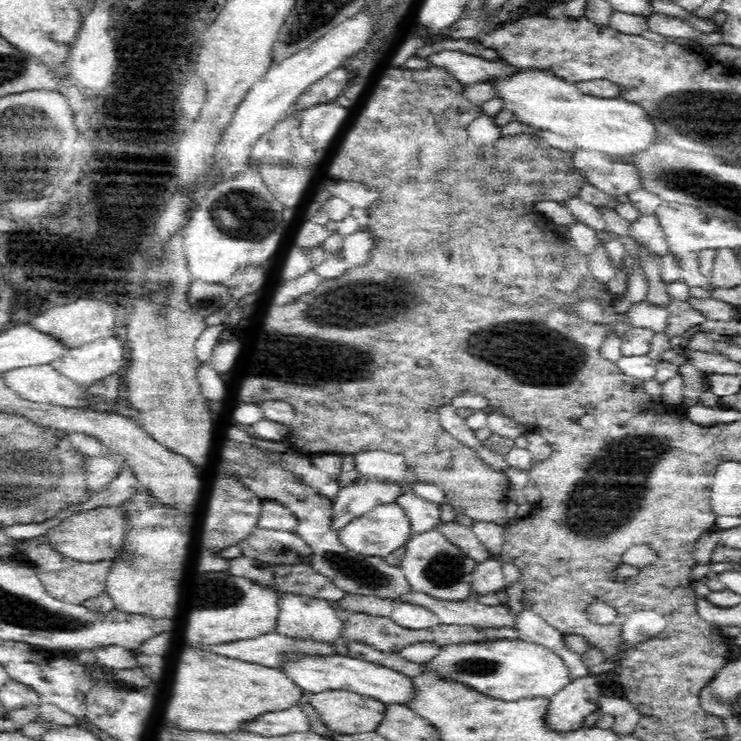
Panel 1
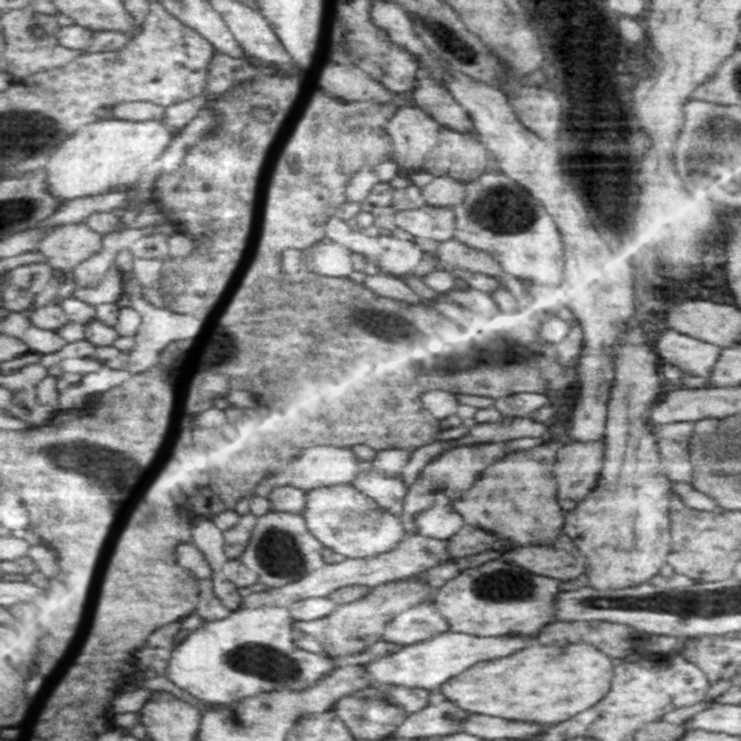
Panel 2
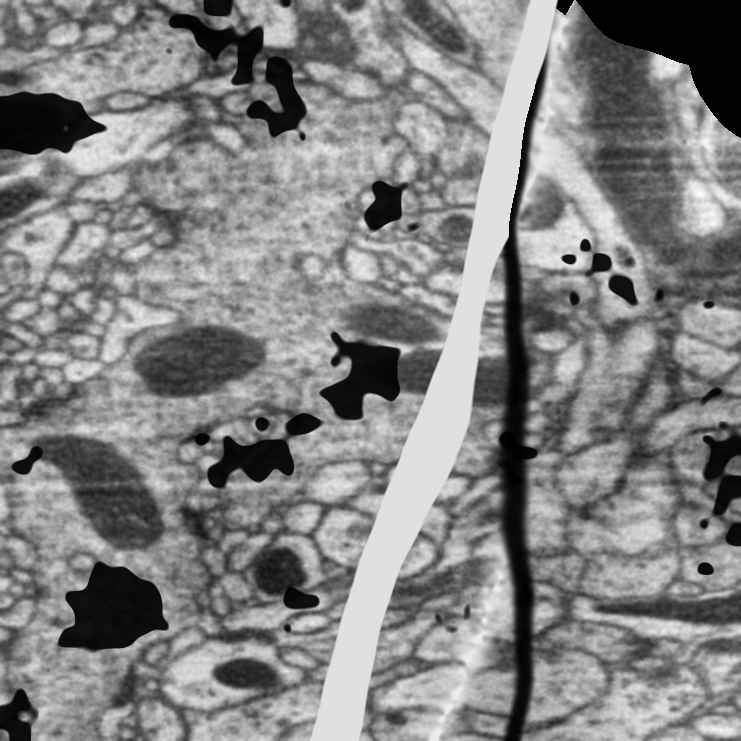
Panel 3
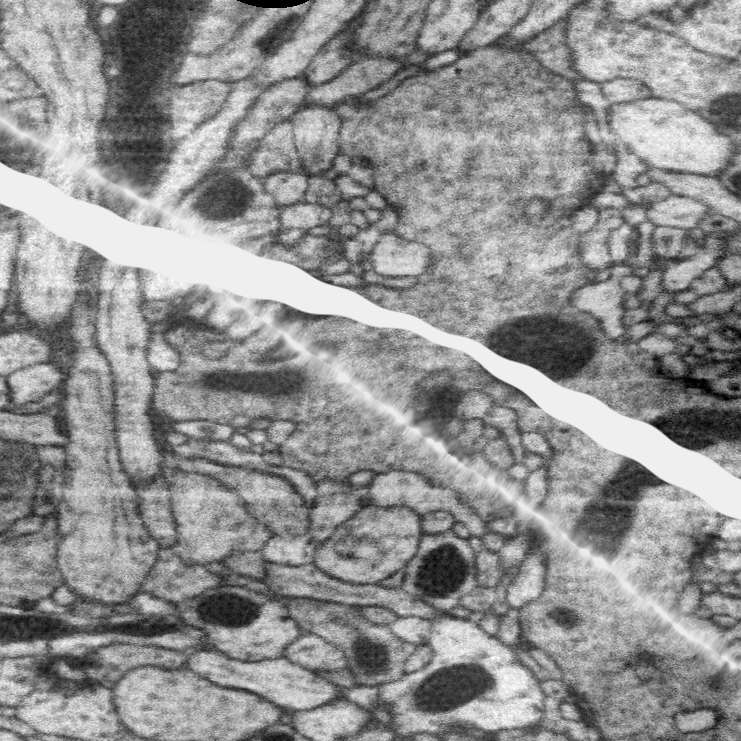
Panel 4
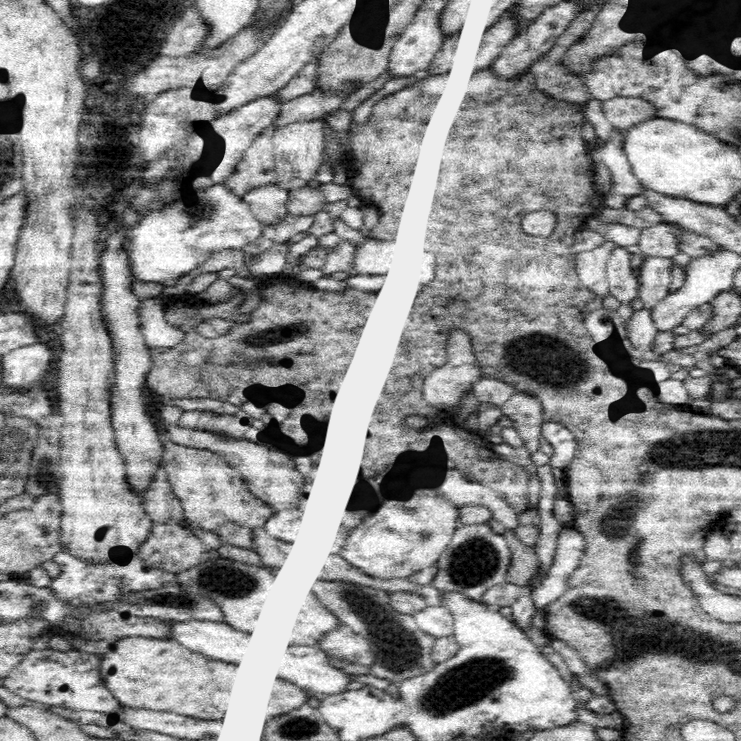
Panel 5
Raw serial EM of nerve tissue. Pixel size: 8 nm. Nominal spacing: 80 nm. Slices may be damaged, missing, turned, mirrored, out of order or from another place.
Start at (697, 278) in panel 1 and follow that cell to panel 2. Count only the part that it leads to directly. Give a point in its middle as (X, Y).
(66, 248)

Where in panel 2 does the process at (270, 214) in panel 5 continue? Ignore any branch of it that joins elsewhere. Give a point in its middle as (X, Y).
(441, 193)

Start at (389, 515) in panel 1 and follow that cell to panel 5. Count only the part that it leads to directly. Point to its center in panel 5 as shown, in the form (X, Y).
(407, 532)

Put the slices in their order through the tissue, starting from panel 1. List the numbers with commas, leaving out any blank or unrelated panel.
1, 3, 2, 4, 5

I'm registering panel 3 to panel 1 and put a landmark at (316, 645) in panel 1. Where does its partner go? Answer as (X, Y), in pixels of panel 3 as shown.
(440, 662)

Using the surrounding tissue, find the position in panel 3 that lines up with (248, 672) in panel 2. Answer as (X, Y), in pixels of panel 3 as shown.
(240, 686)

